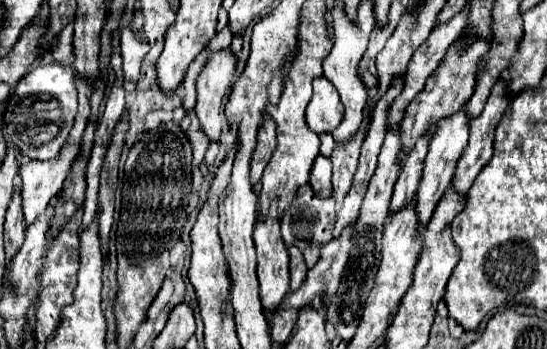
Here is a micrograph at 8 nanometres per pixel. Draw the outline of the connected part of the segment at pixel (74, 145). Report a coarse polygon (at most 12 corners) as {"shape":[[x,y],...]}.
{"shape":[[76,79],[76,123],[52,161],[22,165],[22,213],[46,211],[80,151],[92,85]]}

